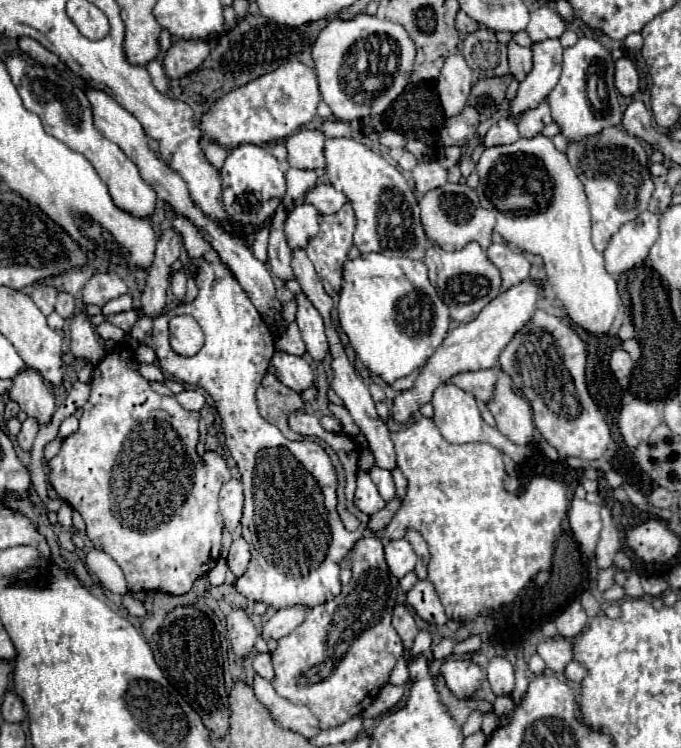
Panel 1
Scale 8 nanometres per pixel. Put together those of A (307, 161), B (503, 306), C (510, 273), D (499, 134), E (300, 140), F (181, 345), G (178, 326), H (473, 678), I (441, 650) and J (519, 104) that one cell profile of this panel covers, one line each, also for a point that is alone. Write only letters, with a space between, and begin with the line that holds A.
A E
B
C
D
F G
H
I
J

